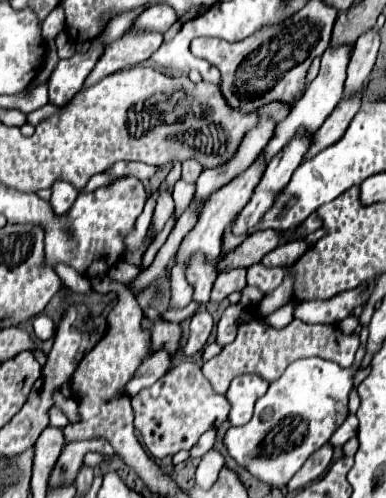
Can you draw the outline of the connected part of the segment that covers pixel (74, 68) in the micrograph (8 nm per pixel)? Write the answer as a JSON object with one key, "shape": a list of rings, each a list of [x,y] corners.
{"shape":[[[93,41],[85,55],[73,55],[71,59],[59,61],[49,77],[49,103],[63,107],[75,93],[81,91],[87,75],[103,55],[101,41]]]}

